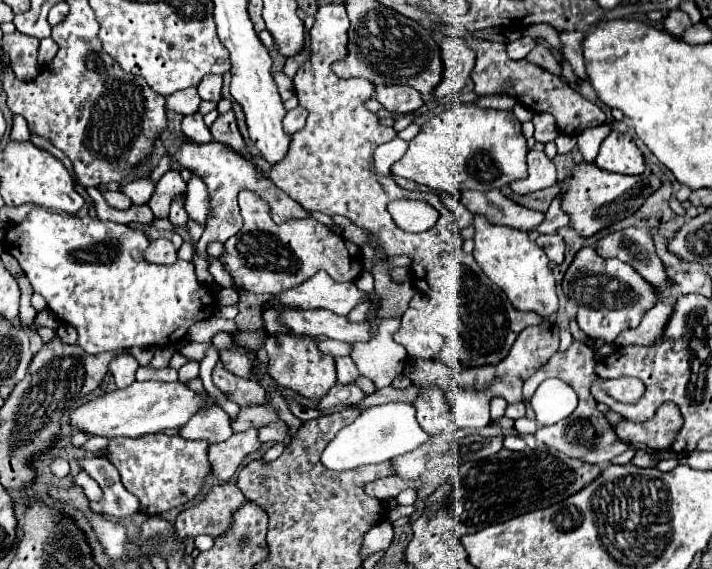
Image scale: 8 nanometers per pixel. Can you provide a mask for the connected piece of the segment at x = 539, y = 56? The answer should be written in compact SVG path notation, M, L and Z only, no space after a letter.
M537 43L535 49L533 49L525 59L531 61L531 63L535 63L535 65L539 65L539 67L543 67L543 69L547 69L547 71L553 73L553 75L561 75L561 65L559 65L557 59L553 57L551 49L547 49L547 47L541 45L541 43Z

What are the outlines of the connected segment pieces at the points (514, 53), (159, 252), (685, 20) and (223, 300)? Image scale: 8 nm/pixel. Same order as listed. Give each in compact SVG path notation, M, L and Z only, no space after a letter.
M521 37L519 41L507 45L507 55L511 59L523 59L533 49L533 45L535 45L535 41L531 37Z
M161 237L161 239L151 241L151 245L145 251L145 257L151 263L169 265L169 263L175 263L177 261L177 251L175 251L175 247L173 247L173 243L169 239L163 239Z
M673 9L673 11L667 13L667 17L665 17L665 21L663 21L663 27L665 27L671 35L681 37L681 33L683 33L687 27L691 27L691 19L689 19L689 15L687 15L685 11Z
M221 289L217 293L217 301L219 301L219 305L235 305L235 301L239 301L237 289Z

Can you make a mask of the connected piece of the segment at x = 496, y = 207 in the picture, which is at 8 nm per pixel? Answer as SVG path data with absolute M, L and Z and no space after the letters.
M499 189L491 191L463 191L461 203L471 211L485 215L497 225L507 225L521 231L533 231L545 219L545 213L527 209L511 199L507 199Z

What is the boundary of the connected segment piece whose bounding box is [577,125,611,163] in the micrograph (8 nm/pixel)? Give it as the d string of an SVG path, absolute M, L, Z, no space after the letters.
M599 125L593 129L585 129L583 133L577 135L577 147L579 147L579 151L587 163L595 161L603 137L607 137L607 131L611 131L607 125Z

